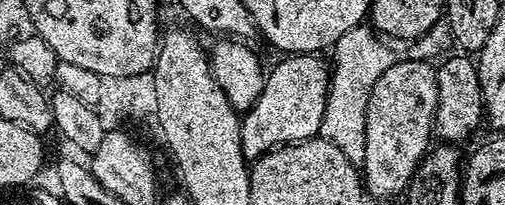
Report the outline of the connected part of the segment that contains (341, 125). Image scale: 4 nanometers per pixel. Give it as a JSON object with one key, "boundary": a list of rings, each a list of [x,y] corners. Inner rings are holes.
{"boundary":[[[361,25],[350,29],[350,33],[342,33],[334,48],[336,56],[330,59],[328,96],[326,109],[322,113],[320,135],[338,145],[349,161],[357,165],[363,164],[366,157],[366,109],[372,86],[398,58],[398,52],[383,42],[387,43],[371,26]]]}

